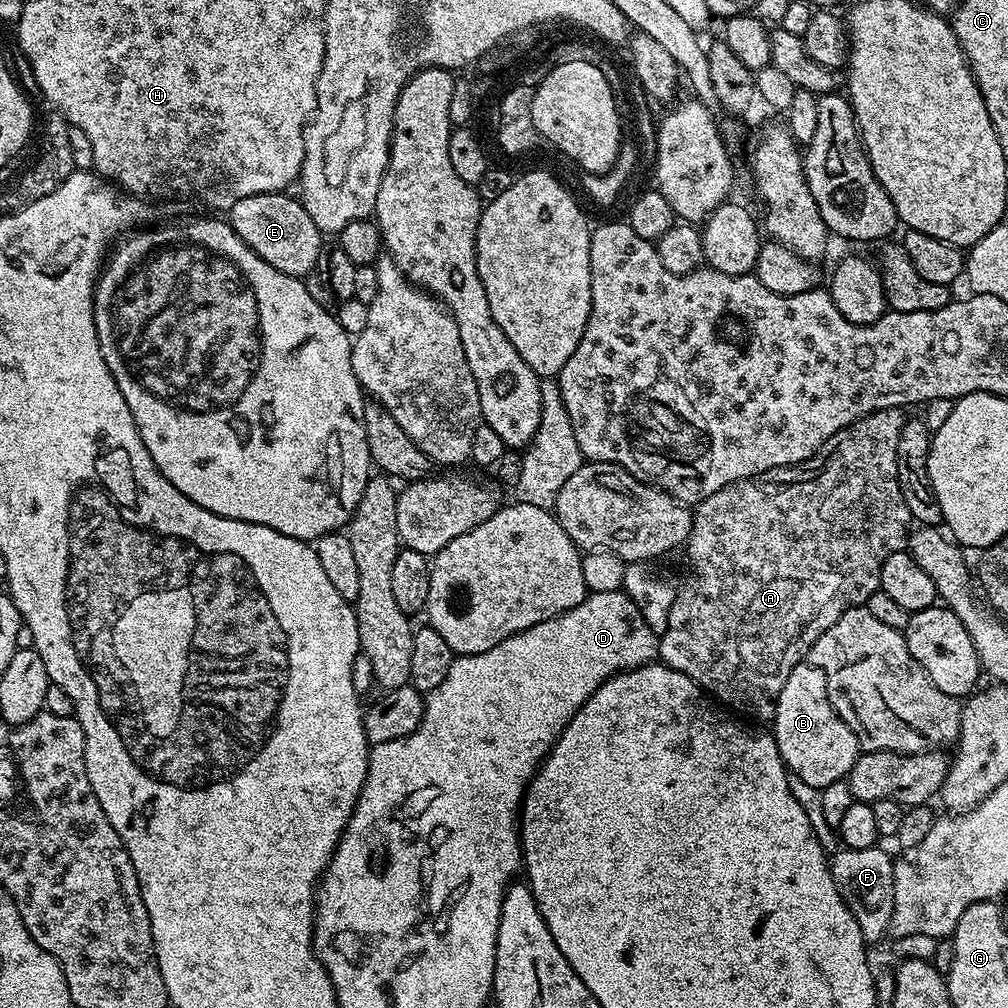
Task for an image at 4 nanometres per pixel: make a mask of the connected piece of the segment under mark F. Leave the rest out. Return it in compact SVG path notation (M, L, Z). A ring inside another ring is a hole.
M879 847L866 850L849 848L835 853L830 860L838 894L842 894L850 914L854 914L865 941L868 942L889 935L894 910L894 860L880 851Z

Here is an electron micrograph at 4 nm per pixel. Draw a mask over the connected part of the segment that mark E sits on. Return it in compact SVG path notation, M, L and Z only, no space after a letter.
M267 192L254 194L250 198L242 198L227 209L226 219L231 224L234 234L258 254L274 270L287 276L308 278L315 273L319 252L322 247L322 233L314 226L314 218L306 214L303 204L295 195L284 192Z

